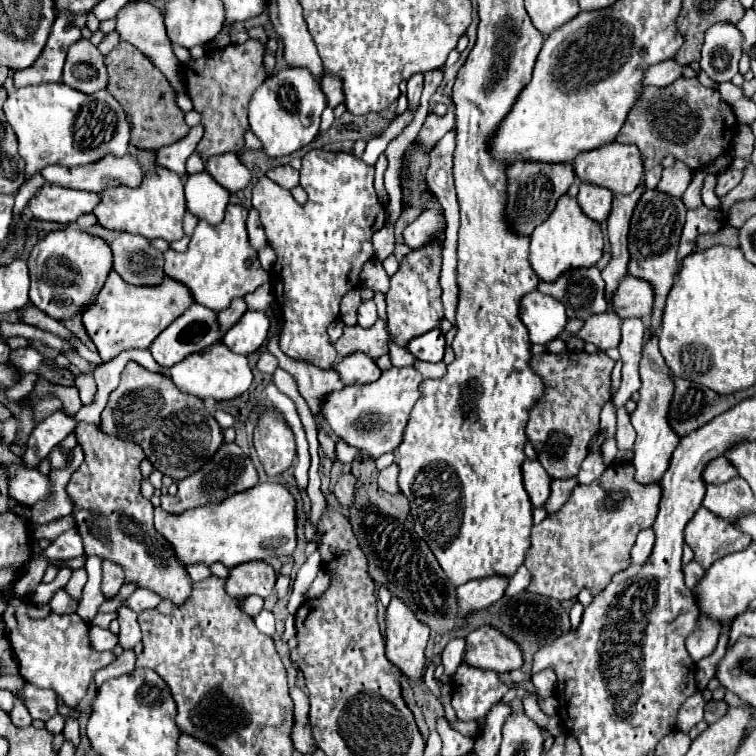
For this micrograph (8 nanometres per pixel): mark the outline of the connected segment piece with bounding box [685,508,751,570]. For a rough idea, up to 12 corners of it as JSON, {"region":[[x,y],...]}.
{"region":[[699,508],[685,544],[705,570],[743,550],[751,536]]}

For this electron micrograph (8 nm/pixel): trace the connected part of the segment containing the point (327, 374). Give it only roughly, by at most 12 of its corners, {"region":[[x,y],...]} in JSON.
{"region":[[279,340],[267,350],[299,384],[299,394],[313,416],[319,414],[327,392],[343,388],[339,374],[289,360]]}

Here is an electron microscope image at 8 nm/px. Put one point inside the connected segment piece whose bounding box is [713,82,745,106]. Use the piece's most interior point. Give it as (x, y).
(729, 93)

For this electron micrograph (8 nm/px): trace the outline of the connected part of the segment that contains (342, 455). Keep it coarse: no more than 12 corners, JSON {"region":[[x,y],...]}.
{"region":[[339,439],[336,457],[341,463],[351,463],[362,454]]}

